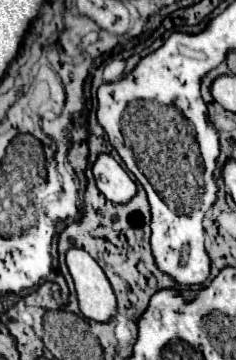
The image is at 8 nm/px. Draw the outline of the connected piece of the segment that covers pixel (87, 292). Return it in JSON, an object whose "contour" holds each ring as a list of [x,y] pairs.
{"contour":[[[72,248],[66,254],[66,264],[76,284],[82,314],[88,320],[96,320],[102,324],[110,322],[112,314],[116,314],[118,310],[118,302],[98,262],[88,252]]]}

